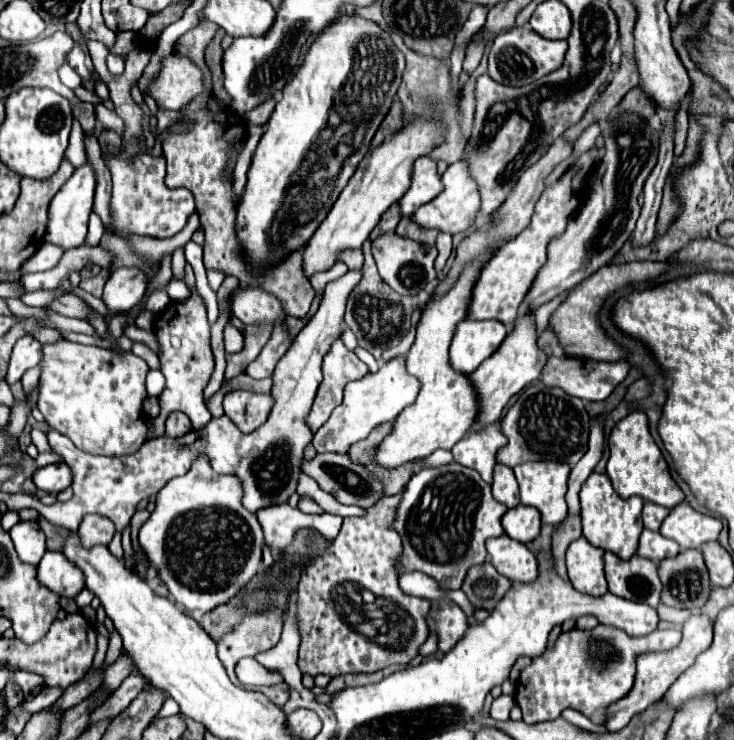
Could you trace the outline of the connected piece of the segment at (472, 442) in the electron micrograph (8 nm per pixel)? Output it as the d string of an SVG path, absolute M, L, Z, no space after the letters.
M500 424L486 426L478 432L468 432L454 448L454 460L462 466L476 470L484 482L492 482L492 470L496 466L496 452L506 444Z

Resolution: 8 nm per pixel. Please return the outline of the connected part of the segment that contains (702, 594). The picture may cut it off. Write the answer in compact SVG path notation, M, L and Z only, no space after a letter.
M682 550L674 558L666 558L658 566L664 584L662 602L674 608L702 608L710 594L708 570L700 550Z

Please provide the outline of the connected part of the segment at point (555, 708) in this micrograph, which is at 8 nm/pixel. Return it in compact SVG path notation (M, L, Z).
M600 624L594 630L568 630L558 636L552 648L532 658L518 678L516 704L524 714L526 724L554 720L566 708L586 714L594 724L602 724L606 706L626 696L634 684L636 656L644 652L660 652L674 648L682 638L676 628L654 630L646 636L628 636L624 630Z

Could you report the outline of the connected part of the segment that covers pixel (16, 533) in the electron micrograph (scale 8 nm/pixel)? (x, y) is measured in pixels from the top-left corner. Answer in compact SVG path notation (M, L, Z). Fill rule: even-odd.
M30 520L30 522L18 522L12 530L10 530L14 548L18 552L20 562L24 564L32 564L36 566L40 562L40 558L46 552L46 544L44 544L44 532L40 530L38 522Z

